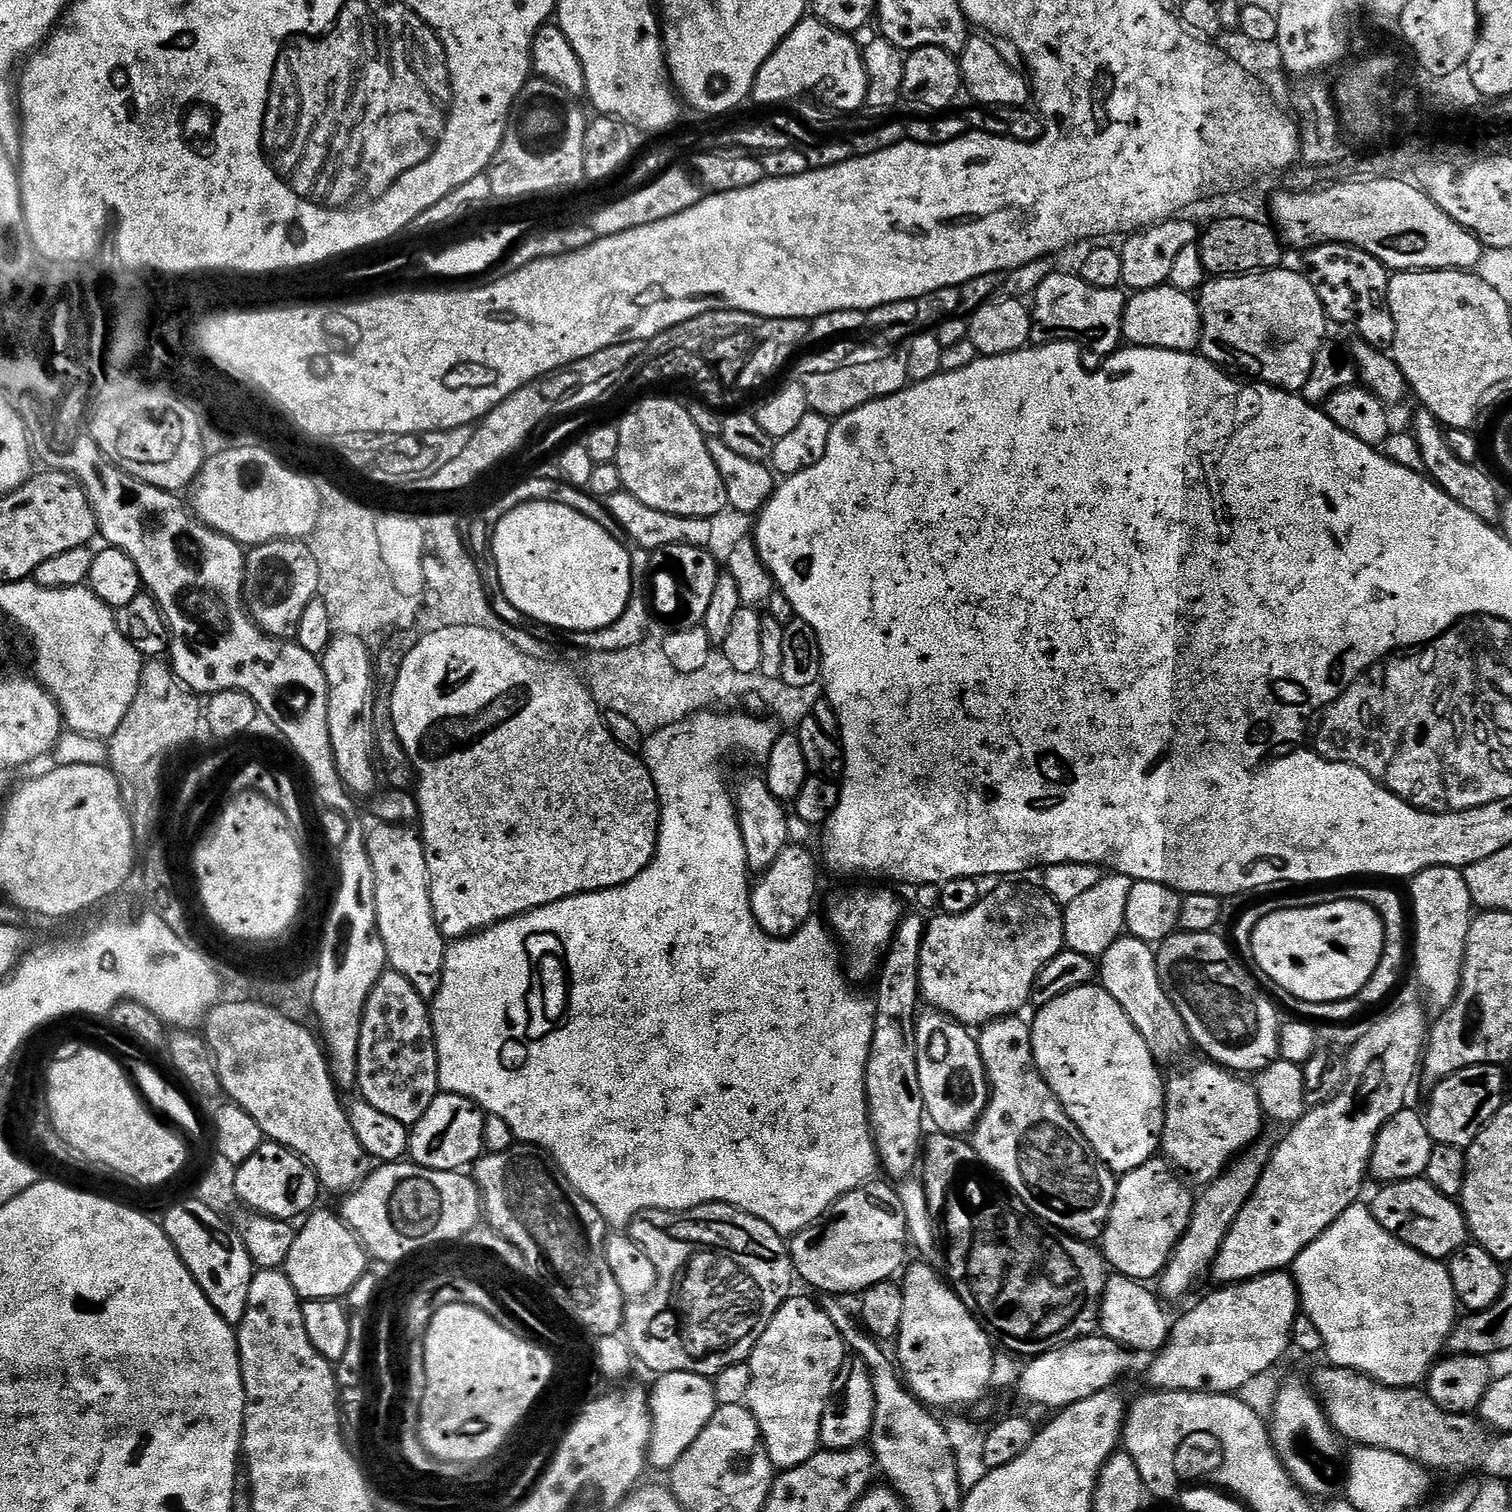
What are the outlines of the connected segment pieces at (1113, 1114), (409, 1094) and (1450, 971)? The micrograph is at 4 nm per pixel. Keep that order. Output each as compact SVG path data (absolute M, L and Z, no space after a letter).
M1093 982L1039 1005L1035 1011L1036 1017L1030 1020L1034 1062L1102 1162L1113 1173L1123 1174L1153 1159L1162 1148L1166 1080L1163 1075L1160 1077L1161 1065L1150 1054L1150 1046L1146 1046L1142 1034L1130 1022L1126 1010L1105 988Z
M392 969L375 983L363 1010L359 1031L357 1091L370 1106L409 1128L421 1120L440 1093L436 1039L427 1001Z
M1428 867L1424 871L1420 871L1418 875L1411 879L1410 884L1412 884L1412 900L1410 896L1410 902L1414 904L1414 910L1412 909L1412 924L1414 927L1414 932L1416 928L1416 940L1412 942L1412 960L1416 962L1416 974L1421 986L1427 991L1426 994L1431 1002L1431 1004L1436 1007L1437 1011L1444 1011L1449 1008L1450 1005L1456 1000L1457 992L1460 989L1461 984L1461 971L1464 969L1464 956L1465 956L1465 944L1466 938L1469 934L1469 926L1472 924L1472 917L1474 915L1474 905L1472 902L1472 895L1469 892L1469 886L1466 885L1465 876L1463 871L1454 867Z

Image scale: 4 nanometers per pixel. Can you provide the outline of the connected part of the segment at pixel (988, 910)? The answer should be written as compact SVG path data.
M1000 882L993 892L985 891L981 895L980 900L974 906L970 906L970 910L966 910L966 914L936 914L933 920L927 921L928 929L922 938L922 958L920 959L920 994L923 1003L929 1009L937 1012L945 1012L948 1016L953 1016L960 1024L969 1026L983 1026L992 1020L997 1020L1003 1016L1010 1016L1019 1013L1020 1007L1026 1005L1032 998L1032 987L1038 978L1038 974L1046 967L1051 960L1065 951L1064 943L1064 913L1061 905L1054 902L1054 898L1050 898L1047 892L1039 887L1031 888L1028 884L1012 884L1016 882Z

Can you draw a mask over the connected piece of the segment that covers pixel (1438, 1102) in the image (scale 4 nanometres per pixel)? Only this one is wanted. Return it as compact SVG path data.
M1498 1064L1466 1066L1434 1085L1431 1089L1432 1097L1428 1100L1428 1112L1423 1113L1433 1144L1458 1146L1465 1150L1471 1146L1474 1138L1478 1138L1481 1130L1504 1105L1504 1071Z

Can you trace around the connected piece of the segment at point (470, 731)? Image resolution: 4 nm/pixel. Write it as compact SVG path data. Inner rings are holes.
M454 625L439 628L433 632L426 632L421 635L419 642L413 646L408 656L402 662L401 669L398 670L398 678L392 694L393 720L397 730L397 736L405 753L408 755L412 768L415 772L414 795L416 805L420 811L418 817L418 835L424 842L424 853L426 854L426 870L428 871L428 885L430 886L430 898L432 899L432 909L438 930L449 941L458 940L462 936L471 936L474 932L479 932L492 924L497 924L499 920L508 920L511 916L520 916L523 912L529 912L535 908L541 908L547 904L558 902L562 898L576 896L580 892L601 892L603 888L613 888L619 884L625 884L633 880L636 875L646 867L656 853L656 835L660 829L660 799L656 793L656 787L652 781L652 775L644 764L643 759L635 752L627 752L617 740L612 737L602 709L596 704L595 698L591 696L591 691L584 683L583 679L575 672L567 672L560 664L551 664L551 659L538 659L528 657L514 643L507 640L505 633L495 632L490 629L482 629L470 625Z

